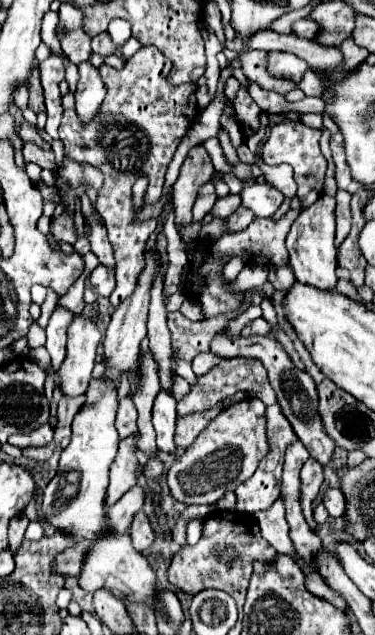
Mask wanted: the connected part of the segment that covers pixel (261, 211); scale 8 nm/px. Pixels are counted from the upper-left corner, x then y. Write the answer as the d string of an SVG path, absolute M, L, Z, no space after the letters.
M246 183L240 193L244 207L248 207L256 217L272 217L284 201L284 195L268 183Z

